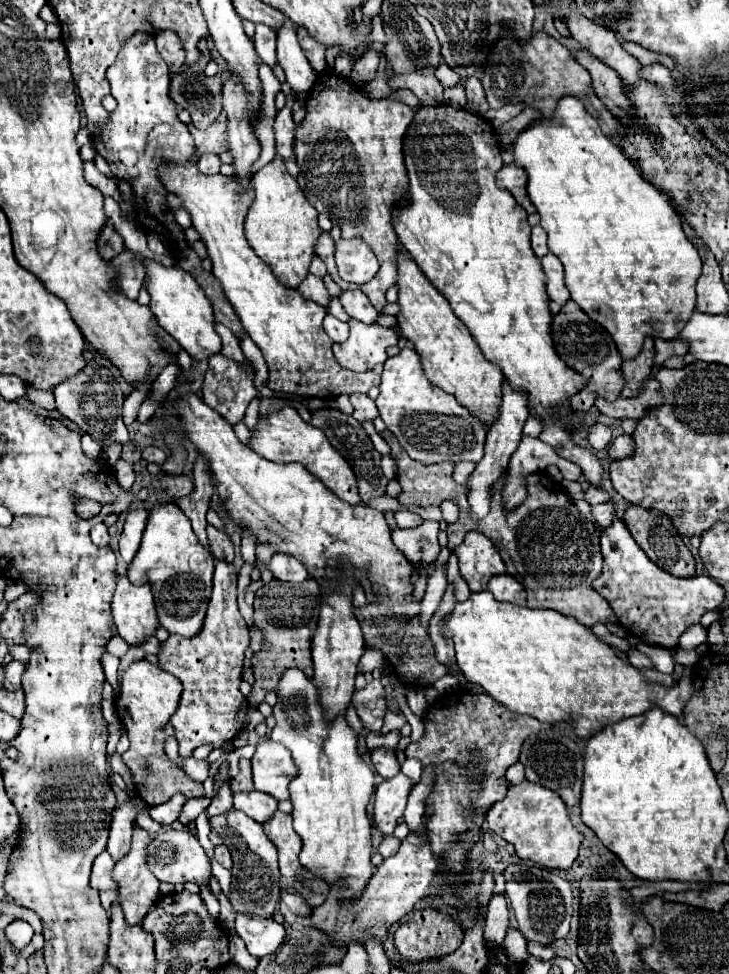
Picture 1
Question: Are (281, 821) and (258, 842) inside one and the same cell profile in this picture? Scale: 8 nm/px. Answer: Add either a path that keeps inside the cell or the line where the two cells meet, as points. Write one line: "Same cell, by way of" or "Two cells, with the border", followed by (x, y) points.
Two cells, with the border (262, 825), (265, 834), (278, 850), (278, 865), (281, 875), (280, 887), (283, 892)

